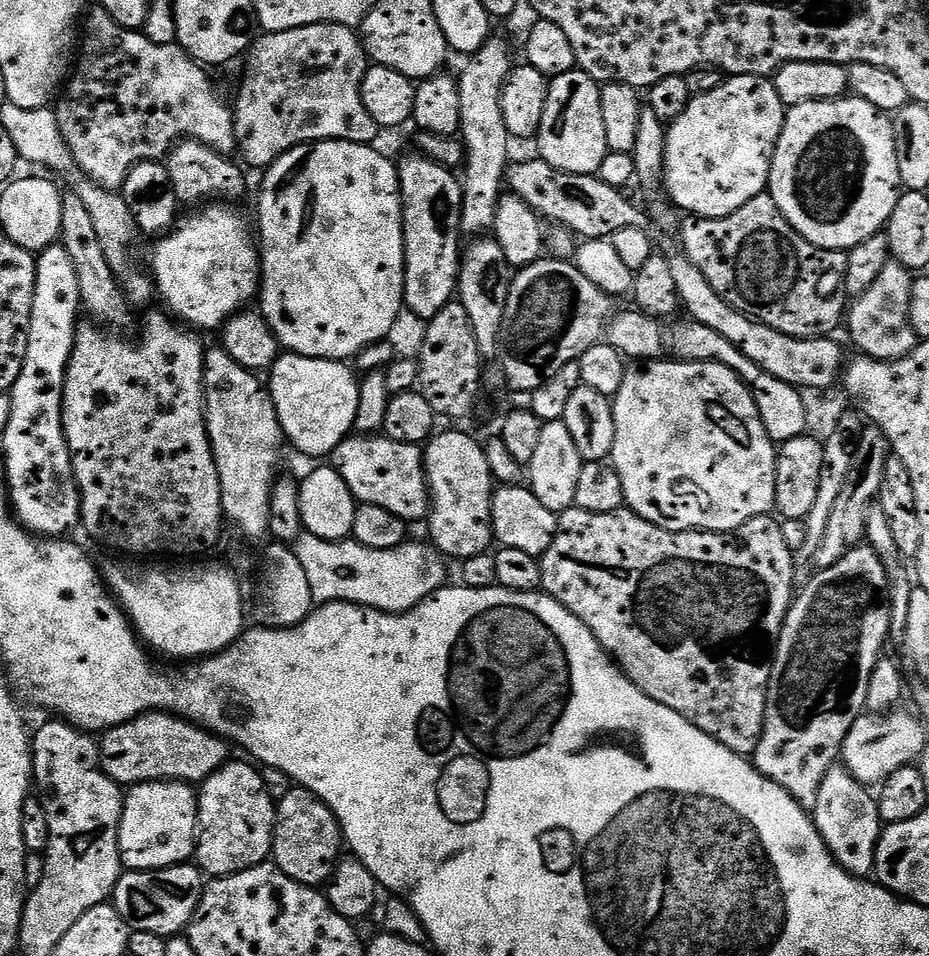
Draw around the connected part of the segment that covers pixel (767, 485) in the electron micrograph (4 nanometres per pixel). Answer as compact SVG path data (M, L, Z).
M675 358L637 363L625 371L622 386L612 400L612 413L614 414L614 446L610 463L616 469L618 478L622 478L625 505L642 518L646 518L646 522L671 532L733 532L735 528L740 528L759 516L767 516L775 509L778 448L766 434L766 426L762 426L762 418L758 414L758 406L754 406L754 398L750 390L727 364Z

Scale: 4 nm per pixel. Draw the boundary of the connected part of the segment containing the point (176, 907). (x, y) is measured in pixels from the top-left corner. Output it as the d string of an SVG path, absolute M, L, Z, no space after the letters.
M188 862L150 872L128 870L116 884L114 907L128 923L129 929L137 932L157 932L159 936L172 938L175 932L183 933L187 929L205 887L206 880L199 867Z

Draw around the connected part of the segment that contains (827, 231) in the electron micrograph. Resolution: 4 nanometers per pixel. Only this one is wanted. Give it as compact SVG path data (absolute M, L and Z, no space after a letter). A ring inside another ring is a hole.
M851 94L839 100L804 100L791 105L785 111L782 134L772 155L766 192L775 211L783 214L806 242L827 252L847 252L866 242L887 225L902 195L891 119L870 102Z

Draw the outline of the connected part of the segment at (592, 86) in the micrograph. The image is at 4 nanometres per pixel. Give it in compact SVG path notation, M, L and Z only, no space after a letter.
M573 70L551 77L546 98L546 110L538 133L539 159L566 174L594 176L609 154L605 123L602 122L601 85L584 72Z

